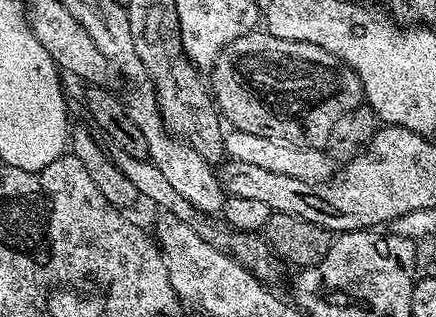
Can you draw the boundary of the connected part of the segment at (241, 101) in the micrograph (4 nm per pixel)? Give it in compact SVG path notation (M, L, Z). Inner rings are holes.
M266 30L248 32L220 52L210 70L210 92L219 114L238 132L258 134L261 138L278 138L303 148L323 149L328 143L334 126L346 118L355 108L365 103L364 87L350 66L346 66L334 54L314 46L310 42L287 40Z

